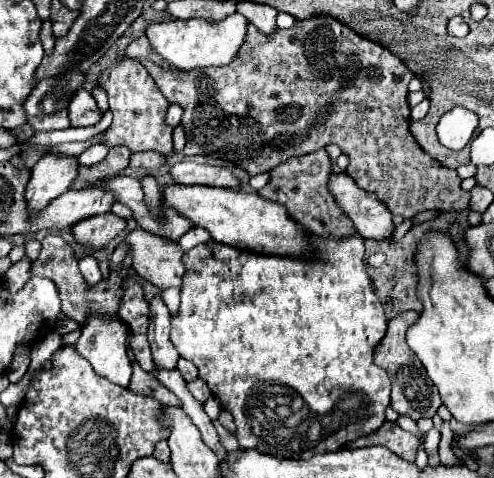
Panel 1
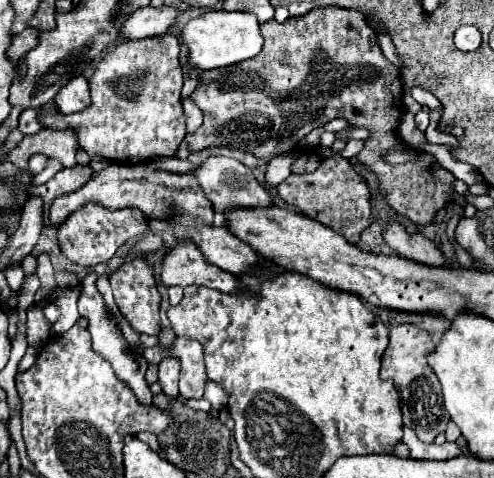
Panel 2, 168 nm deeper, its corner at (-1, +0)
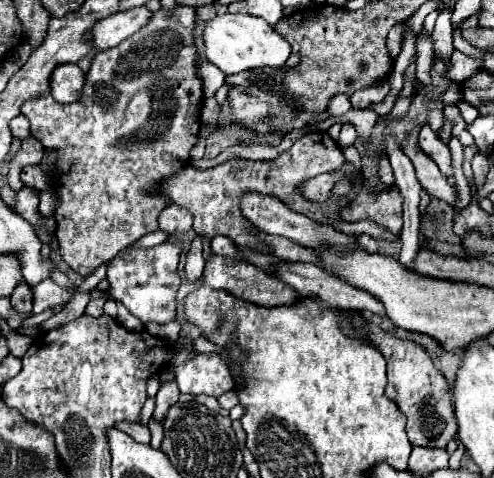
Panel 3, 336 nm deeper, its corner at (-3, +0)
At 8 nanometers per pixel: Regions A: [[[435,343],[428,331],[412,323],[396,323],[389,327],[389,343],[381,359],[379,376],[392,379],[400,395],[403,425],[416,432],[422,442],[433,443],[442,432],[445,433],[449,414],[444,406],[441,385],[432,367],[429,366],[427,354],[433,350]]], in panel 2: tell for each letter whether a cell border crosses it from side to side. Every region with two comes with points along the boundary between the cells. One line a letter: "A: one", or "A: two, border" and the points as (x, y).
A: one

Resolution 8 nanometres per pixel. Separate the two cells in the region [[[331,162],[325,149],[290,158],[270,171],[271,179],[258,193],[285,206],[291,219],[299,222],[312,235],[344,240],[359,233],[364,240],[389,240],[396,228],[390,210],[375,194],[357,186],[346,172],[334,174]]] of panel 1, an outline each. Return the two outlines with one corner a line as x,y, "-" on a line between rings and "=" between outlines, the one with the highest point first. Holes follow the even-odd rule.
325,149
316,150
312,154
290,158
270,171
271,179
258,193
273,202
285,206
291,219
322,238
344,240
358,234
352,220
347,217
330,189
330,179
333,173
331,158
=
332,174
330,189
364,240
389,240
395,232
390,210
373,193
357,186
349,174

